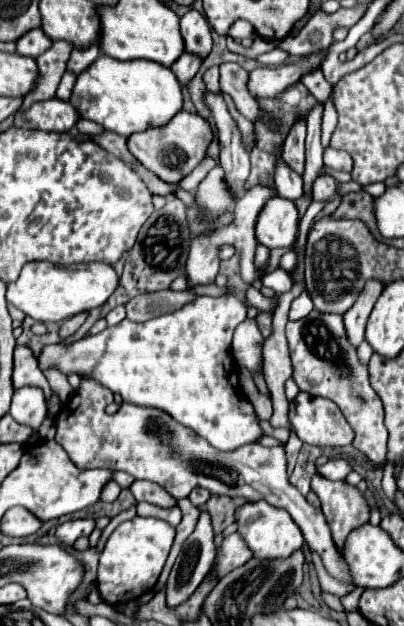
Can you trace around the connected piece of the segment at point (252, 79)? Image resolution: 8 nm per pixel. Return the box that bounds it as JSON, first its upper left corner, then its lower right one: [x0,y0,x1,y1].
[249,51,327,99]

